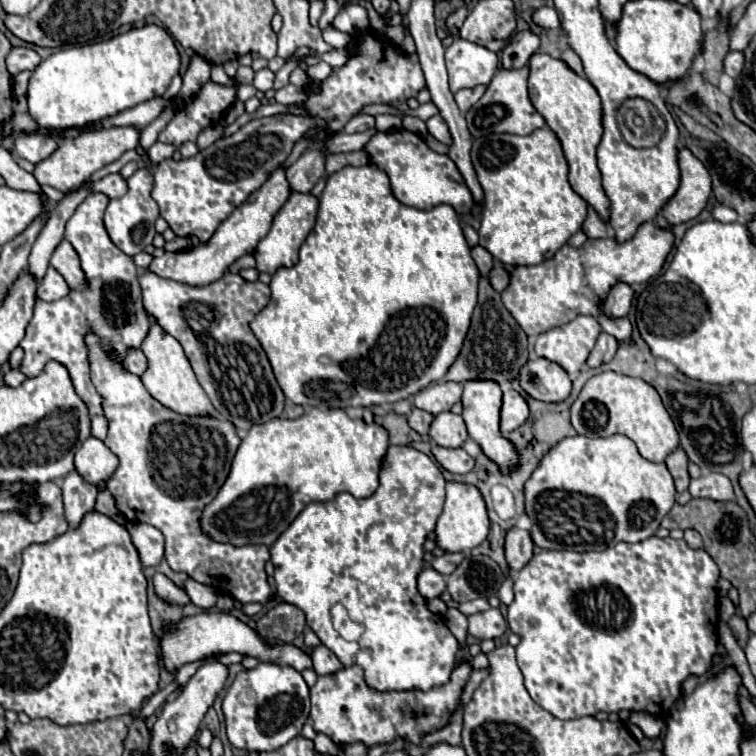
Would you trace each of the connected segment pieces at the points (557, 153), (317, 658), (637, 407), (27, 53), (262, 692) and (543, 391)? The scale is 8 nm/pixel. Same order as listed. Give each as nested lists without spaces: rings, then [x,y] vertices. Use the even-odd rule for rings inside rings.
[[[538,128],[528,136],[490,134],[474,138],[470,156],[484,190],[480,246],[496,260],[510,266],[540,264],[582,228],[588,204],[572,190],[562,146],[550,128]]]
[[[320,646],[314,650],[314,670],[318,676],[326,676],[326,674],[334,674],[338,670],[342,670],[342,662],[334,656],[334,652],[330,652],[328,648]]]
[[[600,372],[592,376],[572,404],[570,414],[572,426],[580,436],[598,438],[624,434],[636,444],[640,456],[650,462],[664,462],[666,456],[680,446],[678,430],[674,428],[674,422],[658,392],[640,378],[622,376],[616,372]]]
[[[26,46],[12,48],[10,54],[6,56],[6,68],[10,74],[16,74],[20,70],[34,70],[40,62],[42,58],[32,48],[26,48]]]
[[[260,662],[252,670],[236,674],[222,700],[228,740],[234,748],[252,752],[270,752],[300,734],[310,716],[310,690],[300,672],[290,666]]]
[[[546,358],[528,360],[518,372],[518,380],[528,396],[542,402],[562,402],[572,390],[566,370]]]

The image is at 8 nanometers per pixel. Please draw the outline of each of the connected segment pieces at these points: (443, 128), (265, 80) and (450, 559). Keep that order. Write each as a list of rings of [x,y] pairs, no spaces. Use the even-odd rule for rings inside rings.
[[[432,116],[432,118],[428,118],[428,120],[426,120],[426,126],[428,126],[428,132],[430,132],[436,140],[440,140],[440,142],[444,142],[444,144],[452,144],[450,130],[448,130],[446,122],[442,120],[442,116]]]
[[[262,68],[262,70],[258,70],[256,76],[254,76],[254,82],[252,82],[252,84],[254,84],[256,90],[262,90],[262,92],[270,90],[272,84],[274,84],[274,72],[272,72],[270,68]]]
[[[442,554],[442,556],[438,556],[438,558],[434,558],[434,562],[432,562],[432,568],[434,570],[438,570],[440,574],[444,574],[444,576],[448,576],[448,574],[452,574],[454,572],[454,568],[460,564],[464,560],[464,554]]]

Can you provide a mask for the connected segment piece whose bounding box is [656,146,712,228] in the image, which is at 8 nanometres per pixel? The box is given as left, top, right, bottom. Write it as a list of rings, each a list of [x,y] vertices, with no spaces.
[[[684,146],[678,150],[678,164],[680,186],[656,216],[656,224],[660,228],[672,228],[674,224],[696,218],[706,208],[712,194],[706,166]]]

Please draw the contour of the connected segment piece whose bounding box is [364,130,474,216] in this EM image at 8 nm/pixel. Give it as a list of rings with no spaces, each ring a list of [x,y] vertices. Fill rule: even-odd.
[[[408,130],[376,132],[364,150],[370,156],[370,162],[388,174],[394,198],[402,204],[422,210],[434,208],[438,204],[450,204],[460,216],[470,212],[474,198],[472,192],[466,188],[466,182],[462,180],[456,164],[450,160],[448,154],[438,154],[430,150],[420,136]]]

